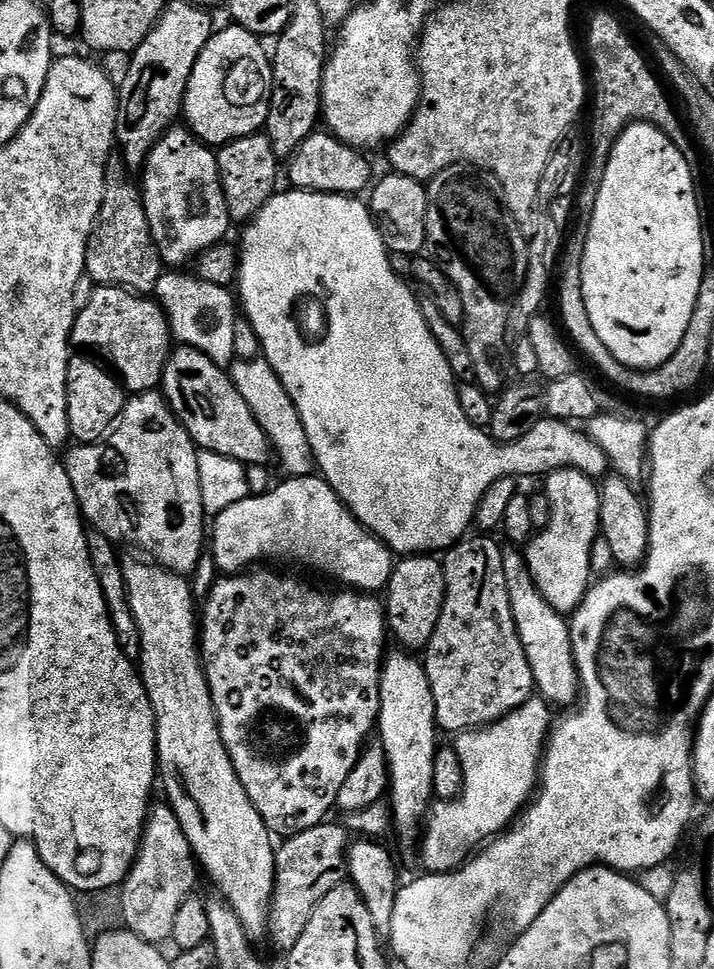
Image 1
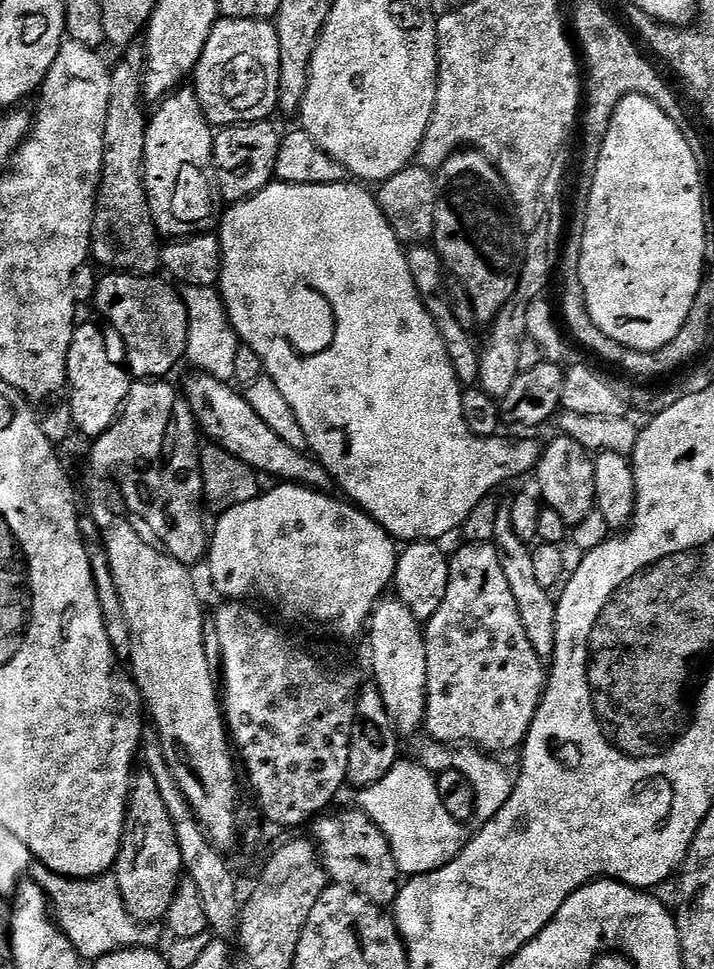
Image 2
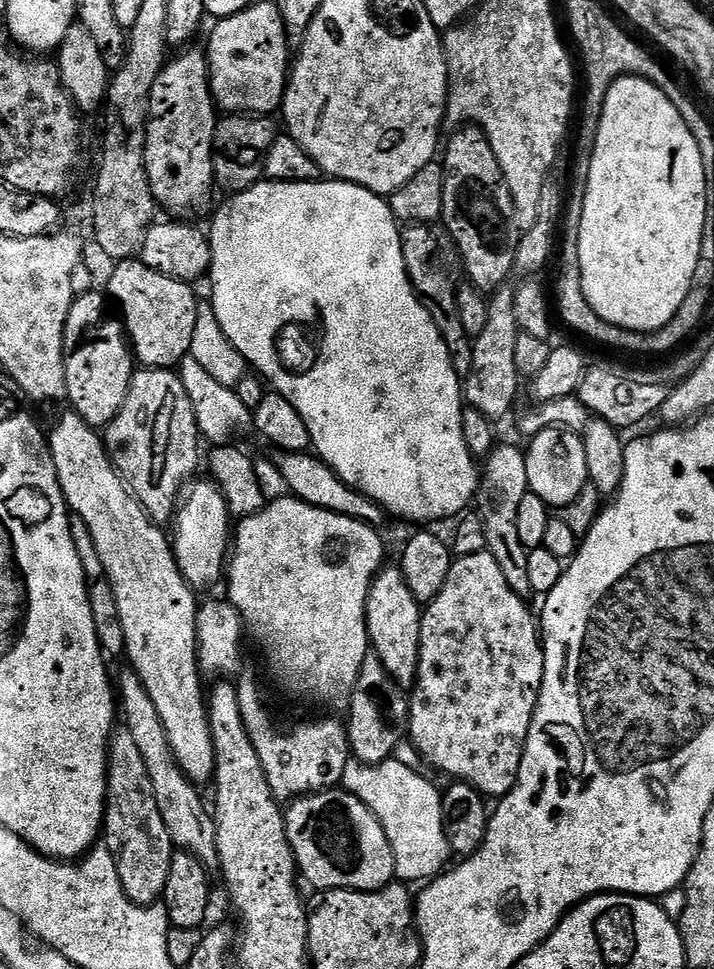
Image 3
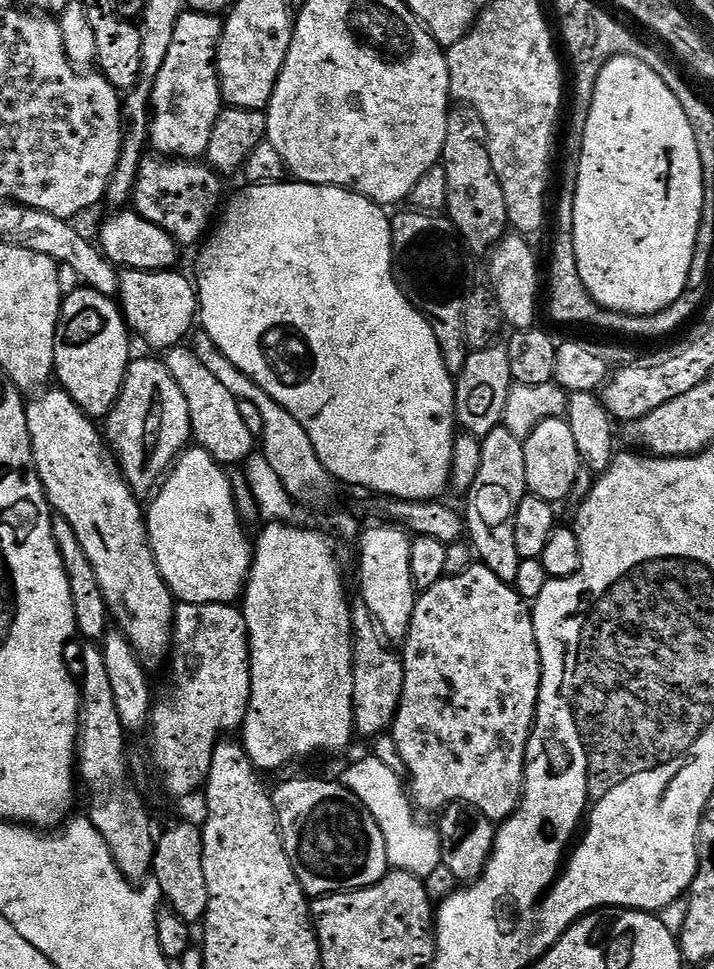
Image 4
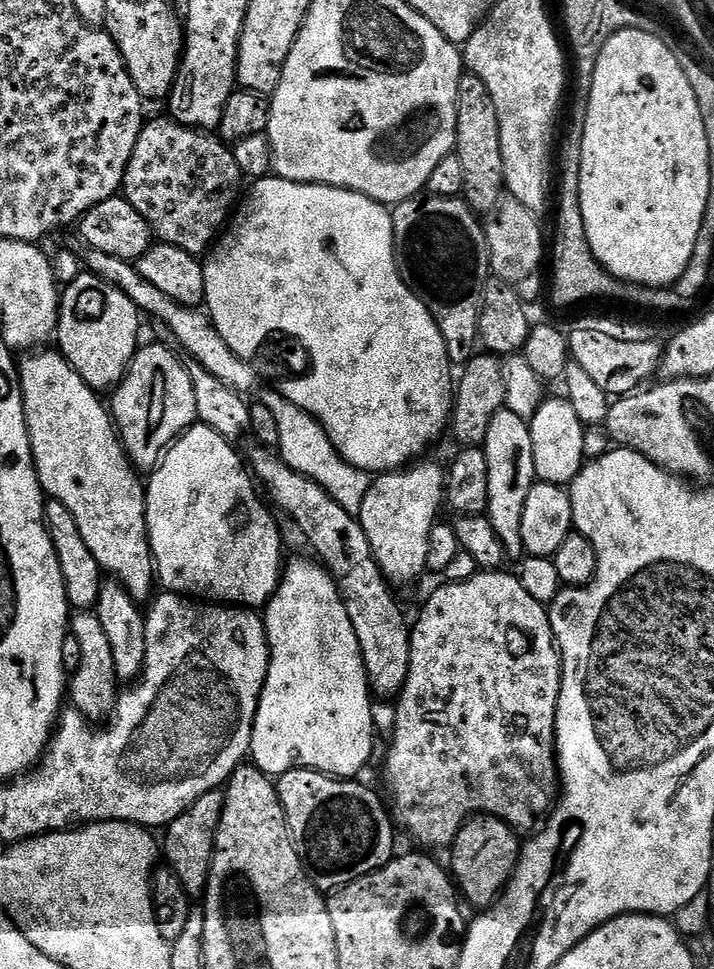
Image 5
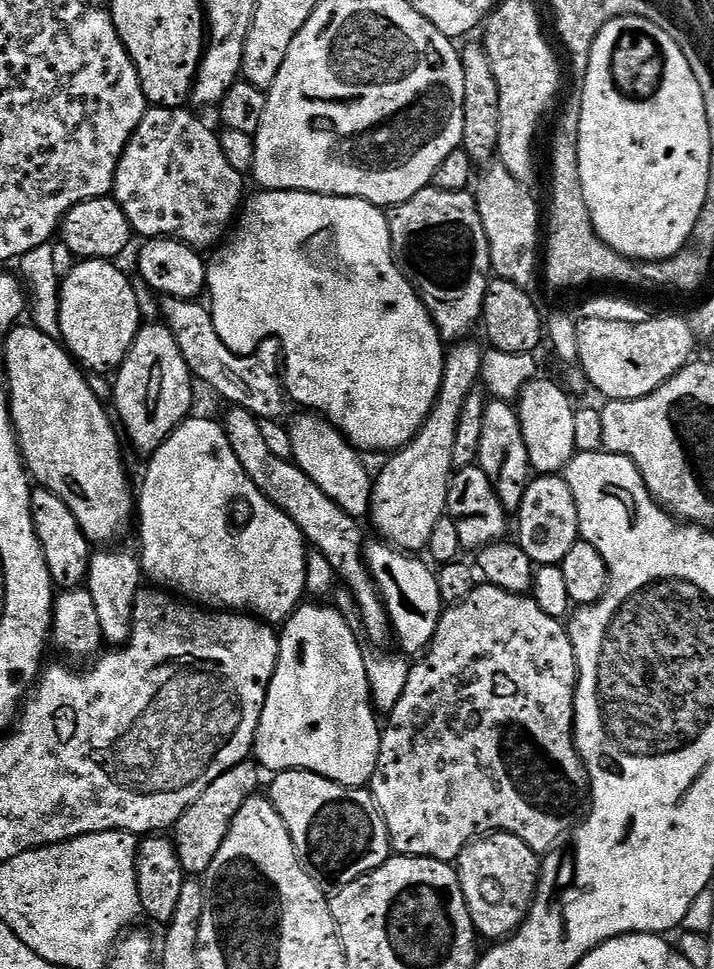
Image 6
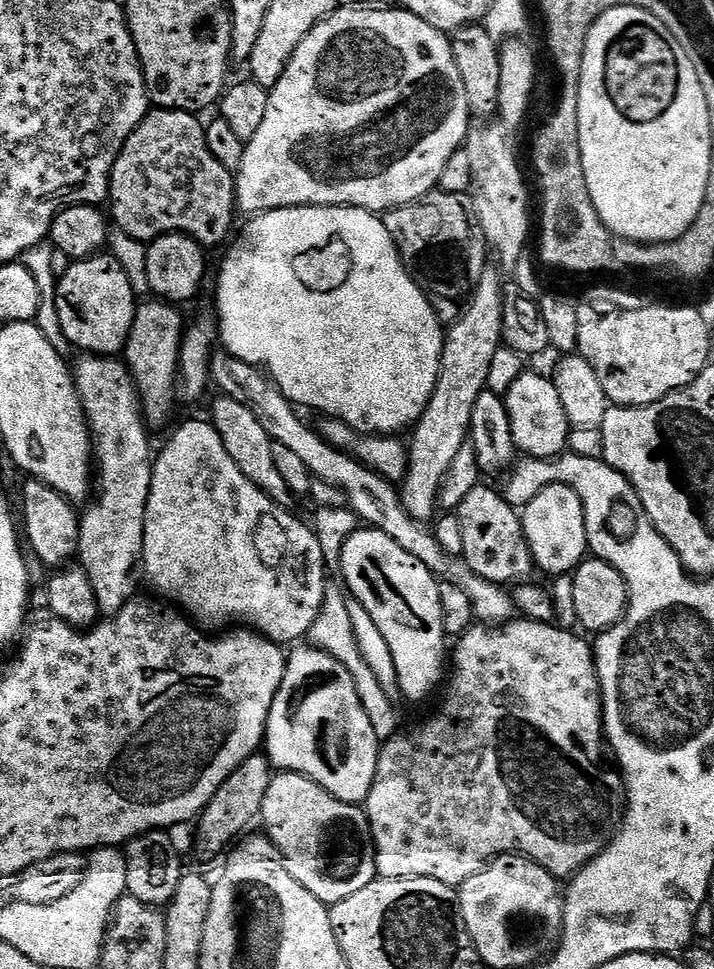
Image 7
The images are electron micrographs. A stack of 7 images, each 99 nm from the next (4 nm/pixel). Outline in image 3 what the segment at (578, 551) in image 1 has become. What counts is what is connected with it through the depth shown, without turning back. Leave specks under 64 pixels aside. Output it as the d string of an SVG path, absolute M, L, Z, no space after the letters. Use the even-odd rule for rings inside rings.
M567 428L544 429L527 441L526 478L528 487L542 502L556 510L563 510L589 483L586 450L583 439Z

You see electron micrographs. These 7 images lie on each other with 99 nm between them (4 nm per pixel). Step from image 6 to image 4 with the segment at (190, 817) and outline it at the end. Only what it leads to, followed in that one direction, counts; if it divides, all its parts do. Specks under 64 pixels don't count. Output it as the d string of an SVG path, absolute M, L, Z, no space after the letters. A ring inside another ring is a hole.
M176 824L161 835L156 847L154 876L157 876L158 887L163 899L168 900L173 911L189 922L203 921L208 912L210 890L206 882L204 869L204 833L192 824Z

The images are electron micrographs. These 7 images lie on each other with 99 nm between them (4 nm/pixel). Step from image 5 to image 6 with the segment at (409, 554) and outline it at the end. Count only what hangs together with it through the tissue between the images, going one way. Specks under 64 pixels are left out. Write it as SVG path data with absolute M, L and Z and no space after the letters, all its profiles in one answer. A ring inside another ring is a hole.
M457 342L447 349L444 357L444 377L440 387L440 396L428 415L428 420L420 427L420 433L412 441L399 449L391 457L392 460L380 472L380 477L375 477L372 485L372 502L370 519L372 524L381 532L383 539L391 544L393 548L399 548L401 552L409 554L420 554L425 551L430 542L430 534L434 534L434 526L448 511L448 485L452 482L454 475L454 446L460 419L464 408L468 404L468 397L477 391L481 383L481 372L485 349L469 342Z

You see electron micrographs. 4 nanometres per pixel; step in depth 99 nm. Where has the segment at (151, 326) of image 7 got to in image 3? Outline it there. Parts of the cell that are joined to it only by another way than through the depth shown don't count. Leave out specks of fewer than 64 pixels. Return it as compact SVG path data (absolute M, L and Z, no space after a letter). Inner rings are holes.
M167 368L137 371L128 387L122 410L112 419L102 439L117 472L144 511L157 524L167 525L167 520L169 523L178 511L178 501L182 496L180 487L193 479L191 476L200 464L202 445L194 406L179 375Z

